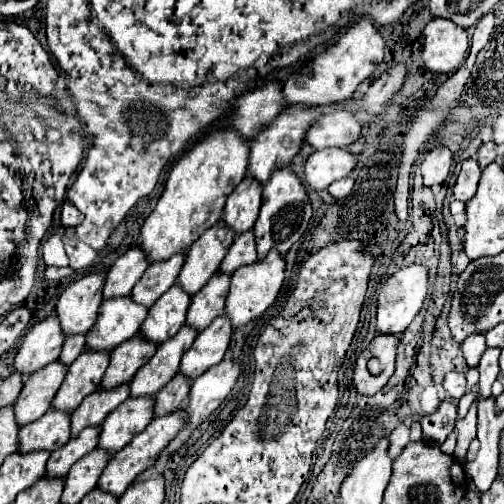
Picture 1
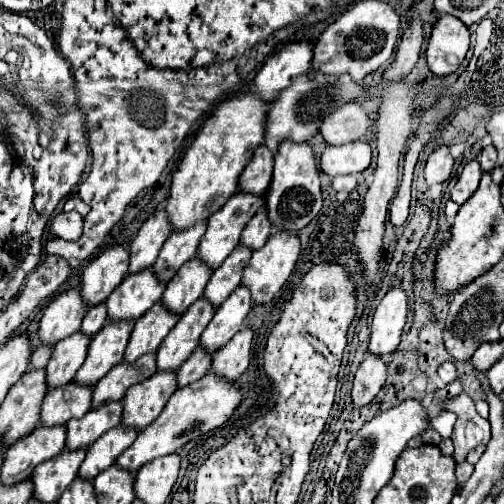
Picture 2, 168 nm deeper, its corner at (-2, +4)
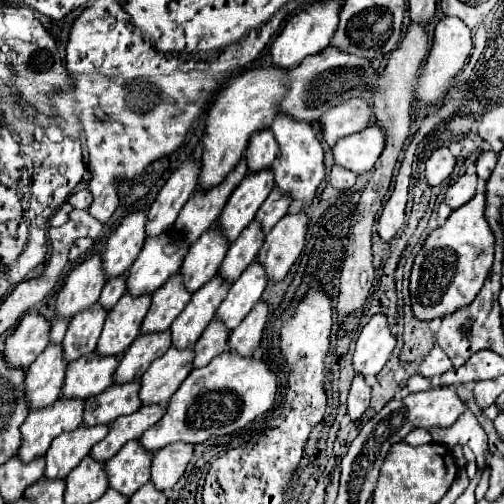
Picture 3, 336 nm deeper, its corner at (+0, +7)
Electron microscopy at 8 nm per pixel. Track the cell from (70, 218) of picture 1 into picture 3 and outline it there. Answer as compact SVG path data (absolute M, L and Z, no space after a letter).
M80 189L80 191L76 191L76 193L68 199L68 203L70 203L74 209L88 209L90 203L92 203L92 193L90 193L88 189Z

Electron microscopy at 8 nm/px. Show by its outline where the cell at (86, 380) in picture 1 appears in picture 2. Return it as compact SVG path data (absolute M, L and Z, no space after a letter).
M104 324L102 330L92 338L84 366L76 374L78 384L92 386L108 374L124 358L124 348L134 324Z

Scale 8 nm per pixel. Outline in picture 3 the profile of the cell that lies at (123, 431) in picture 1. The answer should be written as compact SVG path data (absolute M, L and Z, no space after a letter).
M170 347L164 357L158 357L140 379L140 401L142 405L166 405L174 391L180 387L180 381L192 371L190 361L194 359L192 349L174 349Z

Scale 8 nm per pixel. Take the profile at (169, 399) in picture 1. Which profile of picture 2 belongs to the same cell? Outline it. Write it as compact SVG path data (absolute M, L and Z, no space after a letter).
M198 346L192 352L192 356L180 366L180 370L178 370L178 386L184 388L186 384L200 380L204 374L210 372L210 366L212 366L212 354L208 354L206 348Z

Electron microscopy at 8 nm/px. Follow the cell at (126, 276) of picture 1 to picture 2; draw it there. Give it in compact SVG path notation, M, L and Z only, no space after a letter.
M156 210L138 230L138 236L132 240L132 256L130 256L130 272L138 272L150 264L160 254L162 244L172 232L172 222L168 220L166 210Z

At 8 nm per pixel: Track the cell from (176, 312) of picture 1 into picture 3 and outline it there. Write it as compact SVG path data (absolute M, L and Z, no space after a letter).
M212 225L194 245L190 245L180 267L180 277L188 293L198 291L218 273L226 249L228 245L222 241L222 233L216 225Z

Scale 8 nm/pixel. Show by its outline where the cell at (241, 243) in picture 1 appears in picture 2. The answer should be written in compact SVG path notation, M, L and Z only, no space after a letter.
M260 208L260 212L256 212L256 216L246 224L240 242L244 246L250 246L252 250L258 250L266 244L268 236L270 236L270 220L266 208Z

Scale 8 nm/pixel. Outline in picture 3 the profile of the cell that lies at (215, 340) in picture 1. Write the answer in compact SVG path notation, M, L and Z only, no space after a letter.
M254 261L246 267L246 271L232 283L226 299L216 311L216 317L224 323L228 331L232 331L242 319L248 315L248 311L260 301L260 295L266 287L264 269Z

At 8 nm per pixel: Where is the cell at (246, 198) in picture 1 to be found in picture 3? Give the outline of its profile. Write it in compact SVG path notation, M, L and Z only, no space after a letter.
M270 129L256 133L254 137L250 137L250 143L244 153L248 171L258 173L262 169L270 169L276 155L278 155L278 143L274 141L274 135L270 133Z

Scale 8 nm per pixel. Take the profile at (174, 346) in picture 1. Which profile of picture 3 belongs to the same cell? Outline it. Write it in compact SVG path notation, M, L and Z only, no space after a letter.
M210 279L202 289L198 289L186 309L176 317L174 325L170 327L172 333L172 347L188 349L198 341L210 319L214 319L216 309L224 301L230 285L222 279Z

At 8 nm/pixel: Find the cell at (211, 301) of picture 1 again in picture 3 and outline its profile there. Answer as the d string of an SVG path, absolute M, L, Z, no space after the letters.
M252 221L242 231L242 237L238 237L238 241L234 241L234 245L230 245L218 275L224 281L234 283L242 275L242 271L256 259L256 253L260 251L262 243L264 243L264 233L260 231L260 225Z

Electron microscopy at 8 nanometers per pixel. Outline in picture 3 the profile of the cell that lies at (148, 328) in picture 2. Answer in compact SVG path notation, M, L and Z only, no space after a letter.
M178 275L170 277L170 281L166 281L166 285L158 289L158 293L152 293L152 305L140 325L140 333L148 335L148 333L162 333L170 329L172 321L182 313L190 297L192 295L186 293L182 285L178 285Z

